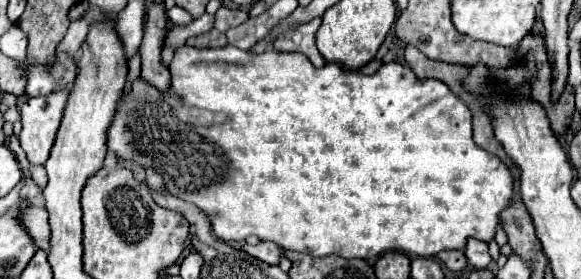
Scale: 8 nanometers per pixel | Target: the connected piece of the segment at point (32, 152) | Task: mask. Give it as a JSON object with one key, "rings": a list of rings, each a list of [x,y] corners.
{"rings":[[[53,93],[53,97],[29,97],[21,107],[23,129],[19,133],[21,149],[27,153],[29,163],[43,165],[55,143],[55,133],[63,119],[67,105],[65,93]]]}

